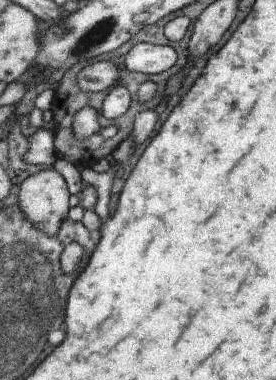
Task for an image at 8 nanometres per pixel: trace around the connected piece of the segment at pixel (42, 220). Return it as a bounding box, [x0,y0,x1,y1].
[18,169,69,236]

